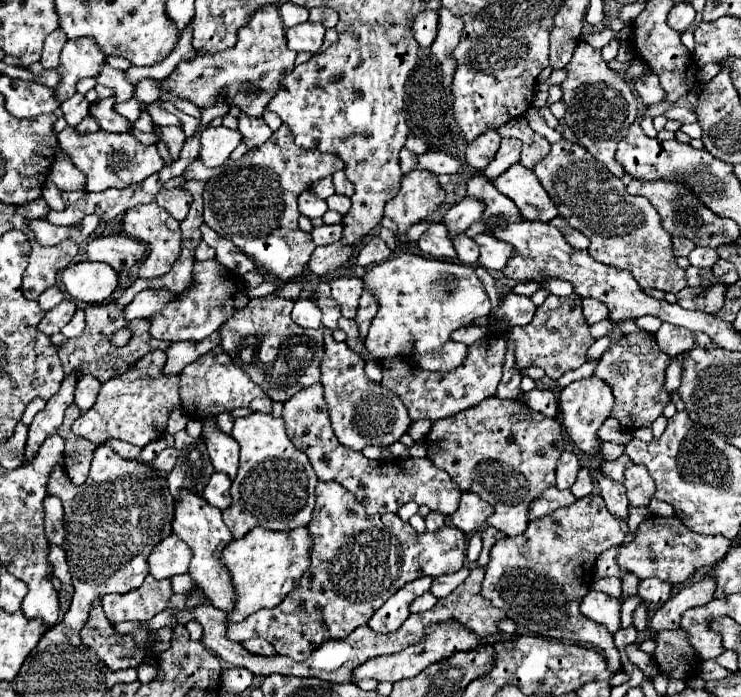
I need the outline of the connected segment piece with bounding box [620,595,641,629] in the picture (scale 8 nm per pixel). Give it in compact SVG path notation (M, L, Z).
M638 595L630 597L622 603L620 629L632 625L632 614L640 603L641 598Z

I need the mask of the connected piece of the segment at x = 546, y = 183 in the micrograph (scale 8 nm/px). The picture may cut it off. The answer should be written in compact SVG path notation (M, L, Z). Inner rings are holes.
M559 140L533 172L555 202L559 216L591 240L589 254L597 262L629 270L641 288L657 288L677 294L687 286L685 274L677 266L671 250L671 236L663 230L657 210L647 198L631 196L623 182L597 162L581 144Z

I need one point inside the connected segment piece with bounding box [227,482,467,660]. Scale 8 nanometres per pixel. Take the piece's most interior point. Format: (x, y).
(357, 561)

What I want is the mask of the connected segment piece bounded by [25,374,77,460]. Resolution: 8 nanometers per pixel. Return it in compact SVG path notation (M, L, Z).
M71 374L63 380L61 390L47 400L45 408L41 412L37 412L37 416L33 418L31 426L29 426L29 438L27 438L27 448L25 448L25 456L27 460L31 460L39 446L43 444L43 440L47 438L47 434L55 434L57 428L63 422L63 414L65 410L71 406L73 402L73 390L75 390L75 382L77 382L77 374Z

